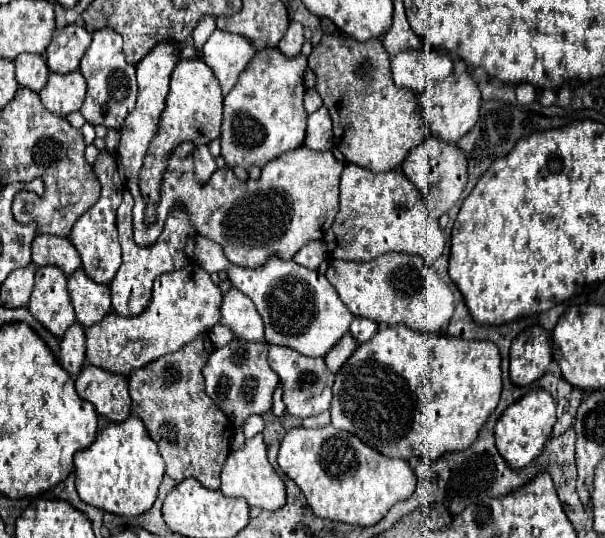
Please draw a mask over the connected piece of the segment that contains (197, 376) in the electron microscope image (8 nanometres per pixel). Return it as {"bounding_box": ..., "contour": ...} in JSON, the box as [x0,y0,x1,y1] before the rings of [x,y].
{"bounding_box":[128,333,234,489],"contour":[[[202,333],[194,341],[180,347],[180,351],[168,353],[156,361],[148,363],[146,367],[132,371],[128,377],[128,391],[132,397],[132,415],[136,415],[138,419],[144,421],[148,435],[156,441],[160,455],[164,459],[164,465],[166,465],[166,475],[172,477],[176,483],[180,483],[188,477],[194,477],[204,487],[218,489],[220,487],[220,471],[222,471],[222,465],[230,451],[230,437],[232,437],[234,427],[228,421],[228,417],[212,403],[212,399],[204,391],[202,367],[206,365],[212,349],[214,349],[214,345],[212,345],[208,333]]]}

